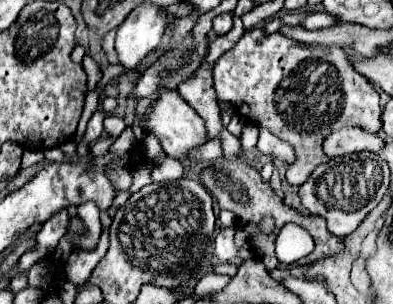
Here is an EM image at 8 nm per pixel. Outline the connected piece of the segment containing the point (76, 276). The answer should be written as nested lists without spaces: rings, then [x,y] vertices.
[[[107,231],[101,233],[99,245],[93,251],[77,251],[77,255],[69,255],[67,259],[67,279],[75,285],[83,285],[87,281],[87,277],[91,275],[91,271],[95,269],[95,265],[99,263],[99,259],[107,253],[109,247],[109,237]]]

